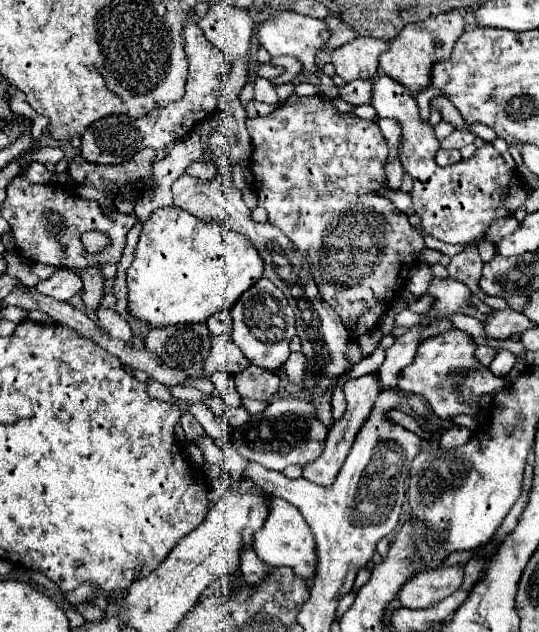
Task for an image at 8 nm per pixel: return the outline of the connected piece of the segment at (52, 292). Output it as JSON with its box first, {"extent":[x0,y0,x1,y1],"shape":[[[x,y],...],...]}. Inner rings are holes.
{"extent":[35,269,81,301],"shape":[[[61,269],[53,273],[51,279],[37,283],[35,291],[41,295],[49,295],[57,301],[69,301],[73,295],[81,291],[81,277],[69,269]]]}

